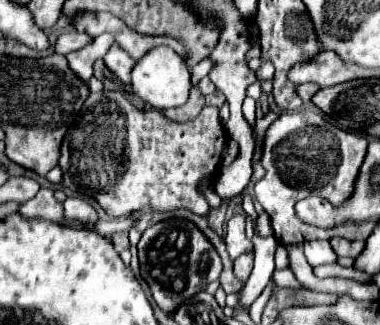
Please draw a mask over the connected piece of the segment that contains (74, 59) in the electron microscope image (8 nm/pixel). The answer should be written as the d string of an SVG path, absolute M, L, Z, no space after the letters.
M99 35L95 39L93 45L87 45L79 51L73 51L67 55L67 61L69 61L69 69L81 79L81 81L89 81L91 75L93 75L93 61L97 57L103 57L105 51L109 51L109 47L115 43L113 35Z

